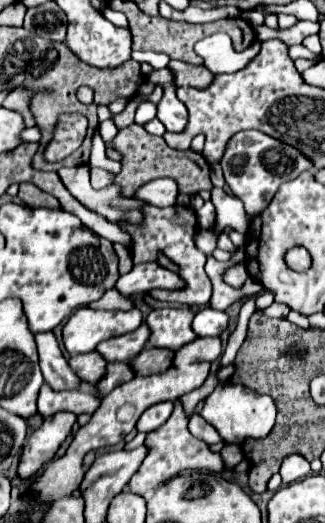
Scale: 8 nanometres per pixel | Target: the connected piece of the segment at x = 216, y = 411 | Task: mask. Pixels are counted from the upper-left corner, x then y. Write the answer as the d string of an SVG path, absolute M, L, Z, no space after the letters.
M221 384L207 396L201 416L221 434L223 442L241 446L247 438L261 440L271 432L271 428L275 424L275 402L271 396L257 394L243 386Z

